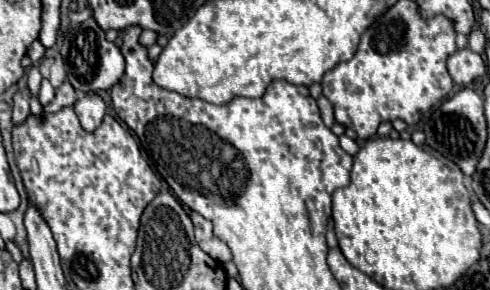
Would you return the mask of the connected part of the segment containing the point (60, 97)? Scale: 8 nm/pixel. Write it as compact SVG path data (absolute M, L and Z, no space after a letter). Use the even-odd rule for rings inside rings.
M66 81L66 83L62 83L62 85L56 89L54 99L52 99L48 105L44 105L44 111L46 111L46 113L56 113L56 111L60 111L64 105L74 105L74 103L76 103L76 91L74 91L74 87Z

